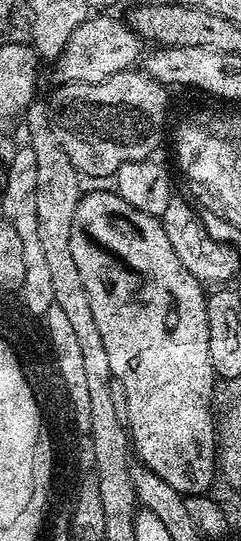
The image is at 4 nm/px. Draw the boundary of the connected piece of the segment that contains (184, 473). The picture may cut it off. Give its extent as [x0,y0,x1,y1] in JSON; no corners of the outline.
[71,189,219,495]

